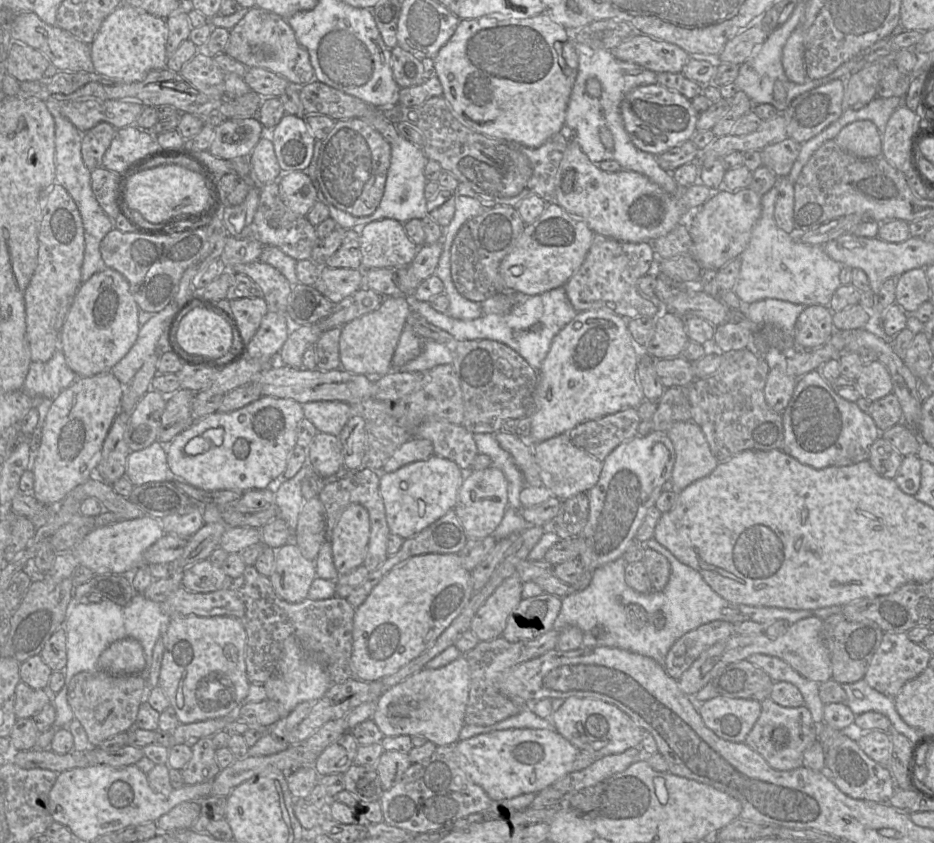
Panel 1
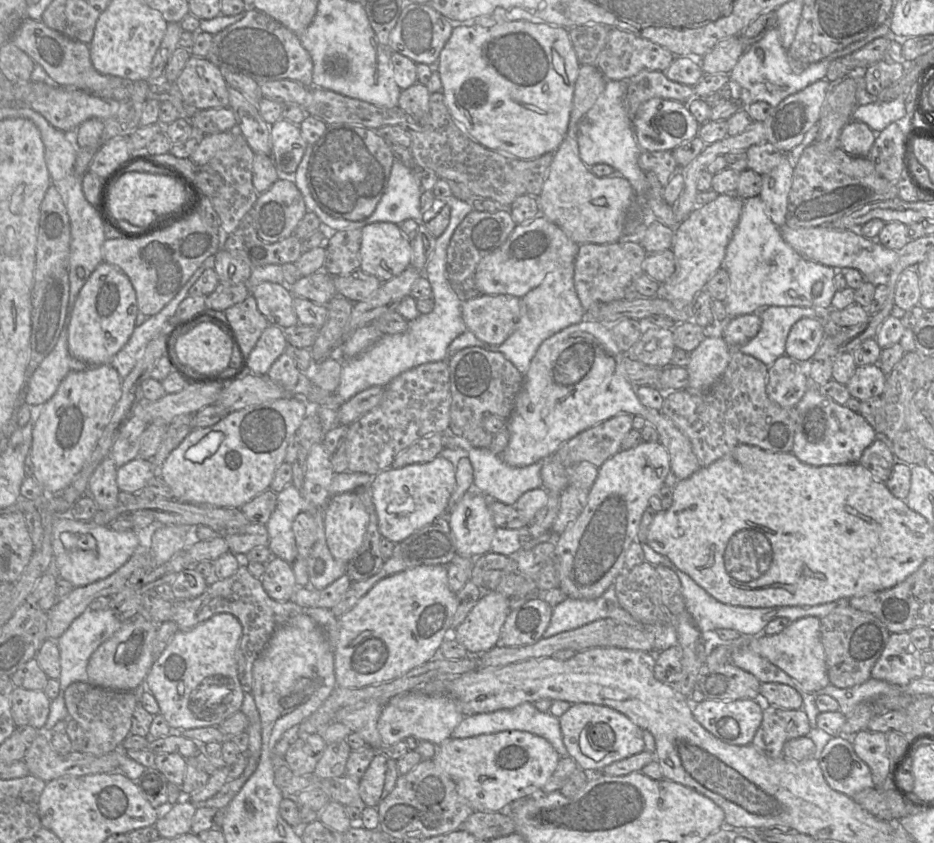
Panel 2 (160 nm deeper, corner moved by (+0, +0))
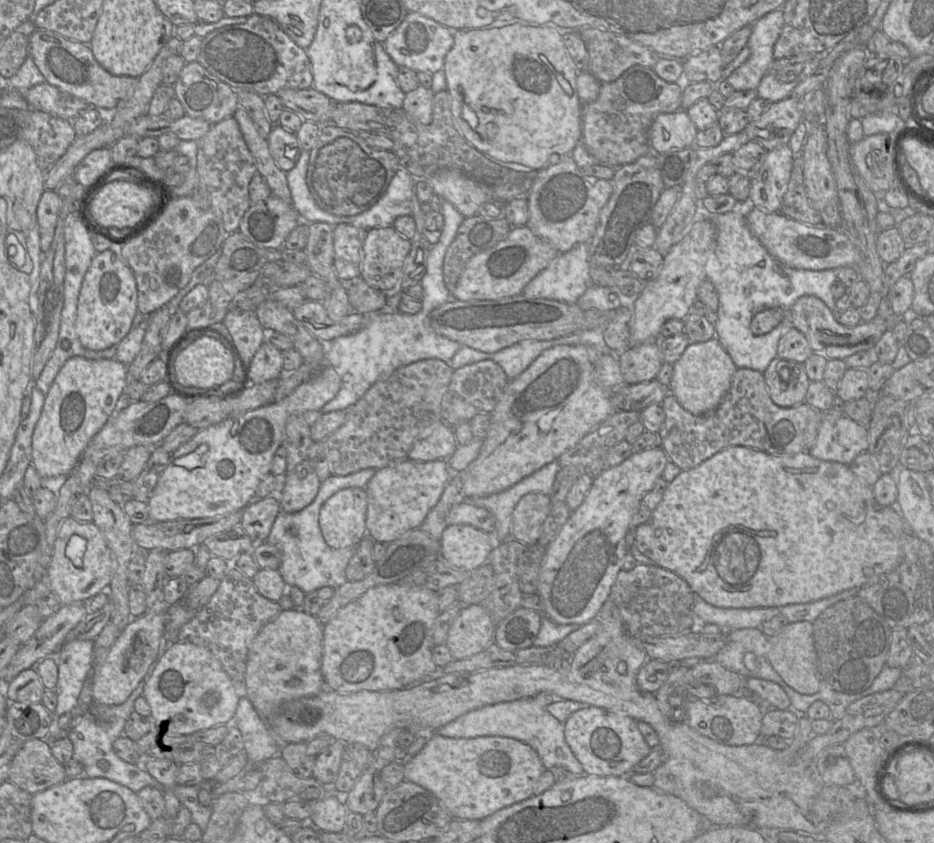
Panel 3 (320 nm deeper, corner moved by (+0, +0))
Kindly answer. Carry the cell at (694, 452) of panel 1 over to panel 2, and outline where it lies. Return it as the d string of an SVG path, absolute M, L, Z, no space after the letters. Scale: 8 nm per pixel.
M581 321L571 325L542 342L534 355L522 387L516 397L514 409L507 419L510 438L501 454L509 466L525 467L553 456L562 444L579 433L615 416L628 414L641 416L652 424L659 434L659 442L669 454L670 469L679 479L686 479L701 467L690 440L661 411L644 406L637 397L636 388L625 378L624 353L617 347L610 326L595 321Z

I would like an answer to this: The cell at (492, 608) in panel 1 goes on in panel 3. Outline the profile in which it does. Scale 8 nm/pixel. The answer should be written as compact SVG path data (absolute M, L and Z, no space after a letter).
M473 604L462 608L450 627L445 645L454 660L461 660L484 651L494 642L496 625L485 609Z

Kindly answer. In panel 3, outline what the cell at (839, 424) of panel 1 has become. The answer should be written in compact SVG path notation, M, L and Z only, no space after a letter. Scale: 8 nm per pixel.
M823 411L821 424L809 454L819 460L846 465L868 451L868 426L855 422L843 412Z

